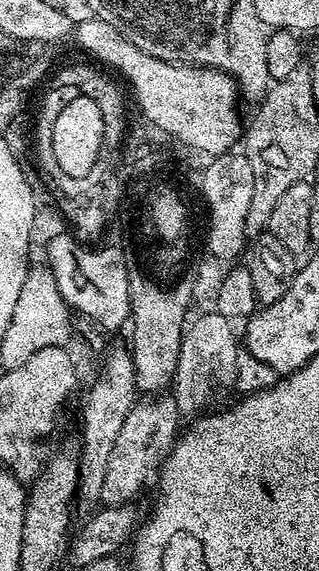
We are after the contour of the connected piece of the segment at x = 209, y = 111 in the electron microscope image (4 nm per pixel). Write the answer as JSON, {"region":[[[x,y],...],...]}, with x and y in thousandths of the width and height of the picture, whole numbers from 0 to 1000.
{"region":[[[285,32],[257,40],[238,42],[235,70],[279,96],[295,96],[307,103],[307,112],[332,110],[342,117],[379,124],[386,137],[404,144],[404,152],[417,158],[417,166],[429,172],[429,187],[455,200],[455,208],[467,215],[483,215],[517,236],[533,236],[542,243],[558,243],[580,257],[608,257],[618,264],[633,264],[643,275],[671,271],[712,271],[746,256],[762,236],[762,208],[743,196],[743,173],[749,175],[749,154],[743,142],[705,124],[677,124],[668,117],[624,117],[614,114],[583,114],[574,110],[527,110],[508,103],[473,100],[473,93],[448,93],[436,79],[423,79],[373,51],[357,51],[351,44],[335,44],[335,37],[310,37]]]}

